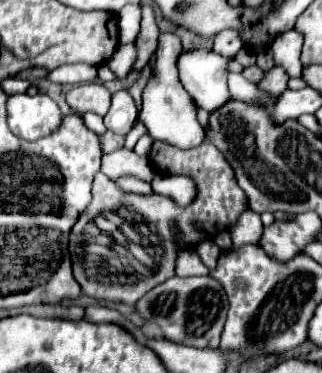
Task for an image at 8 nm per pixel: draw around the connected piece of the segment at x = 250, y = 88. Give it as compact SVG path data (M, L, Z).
M230 73L228 81L230 81L230 85L228 85L230 95L238 97L240 101L254 101L254 103L262 101L262 103L266 103L266 107L274 107L278 101L278 97L270 97L268 93L260 91L256 83L250 83L248 79L244 79L242 73Z

